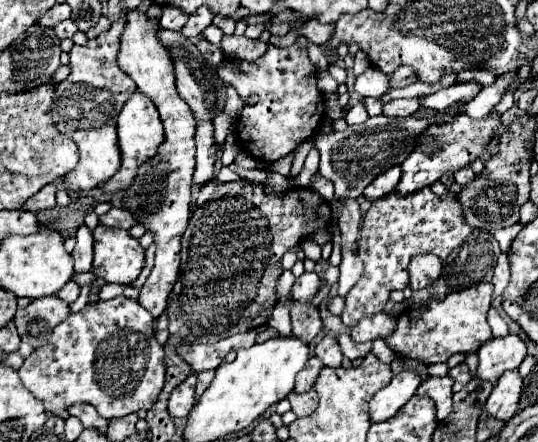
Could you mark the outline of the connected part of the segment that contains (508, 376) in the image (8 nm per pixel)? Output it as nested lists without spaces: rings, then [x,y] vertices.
[[[516,369],[506,371],[500,377],[500,381],[494,385],[494,391],[490,393],[486,401],[488,415],[494,419],[502,419],[502,421],[512,419],[518,409],[520,391],[522,391],[522,377],[518,375],[518,371]]]

